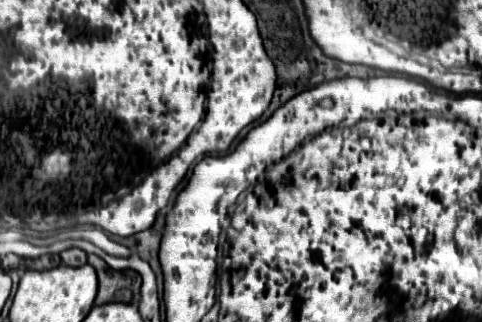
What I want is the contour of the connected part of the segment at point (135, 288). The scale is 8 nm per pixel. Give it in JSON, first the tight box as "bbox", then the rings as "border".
{"bbox":[88,256,140,304],"border":[[[94,256],[94,260],[88,260],[90,266],[94,266],[98,274],[98,296],[96,304],[106,302],[140,302],[140,274],[134,270],[112,270],[102,258]]]}

